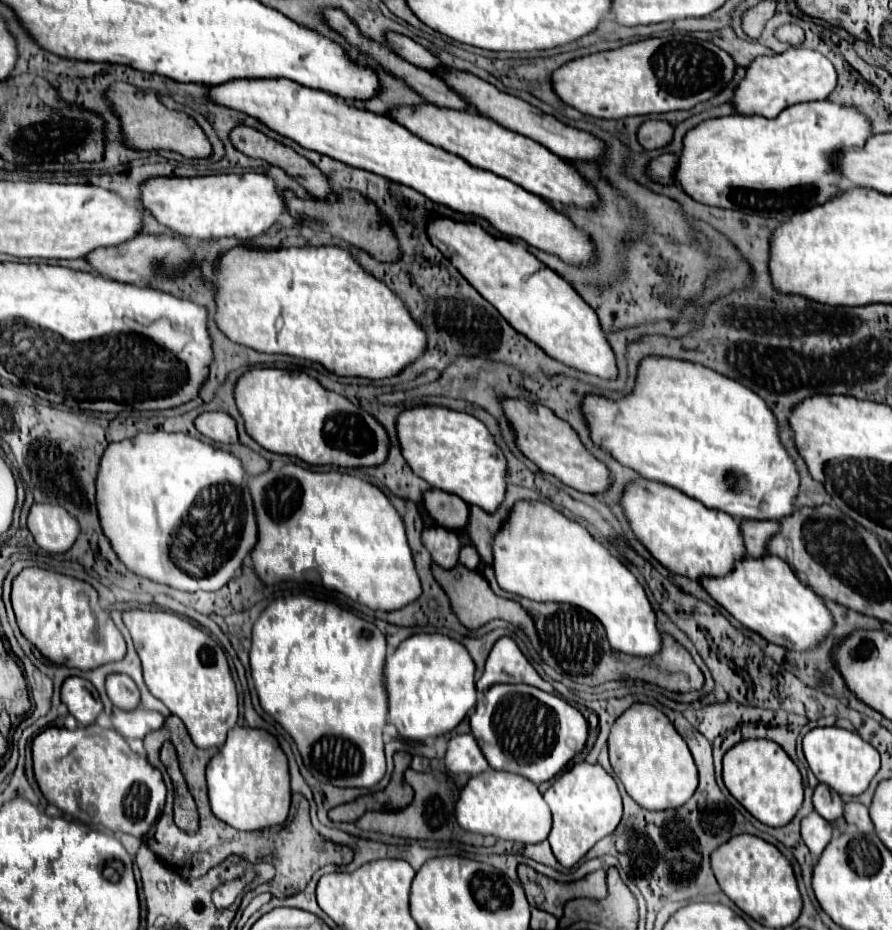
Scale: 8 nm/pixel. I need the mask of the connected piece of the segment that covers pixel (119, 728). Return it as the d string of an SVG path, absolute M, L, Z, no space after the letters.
M113 709L111 721L117 733L121 733L125 739L143 739L147 733L157 731L163 725L163 715L149 709L135 709L135 711L123 711Z

